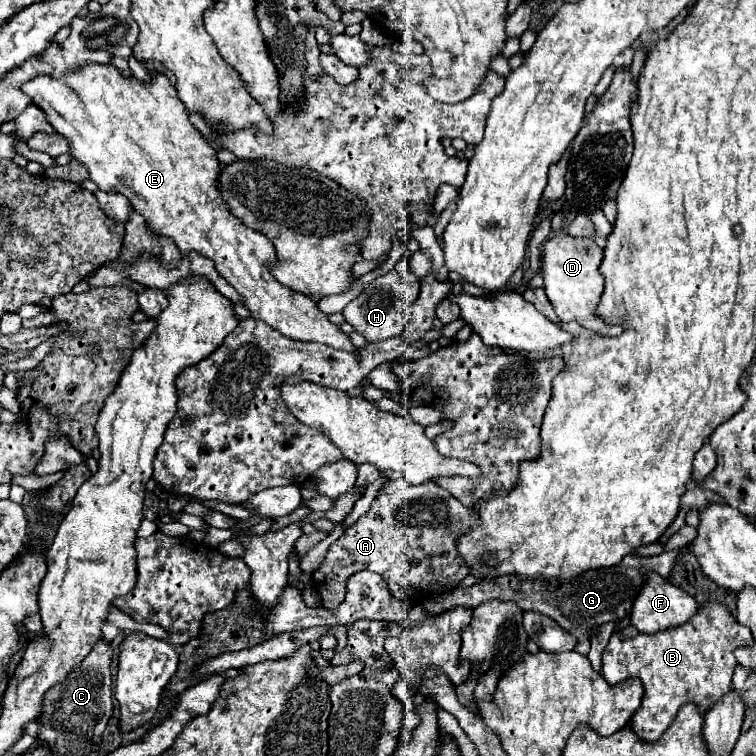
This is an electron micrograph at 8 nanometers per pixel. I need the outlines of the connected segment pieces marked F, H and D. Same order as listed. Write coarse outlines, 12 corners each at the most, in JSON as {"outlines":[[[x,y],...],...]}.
{"outlines":[[[648,576],[630,624],[640,632],[680,626],[696,614],[692,596]],[[396,270],[342,310],[368,342],[402,332],[420,294]],[[594,238],[544,242],[544,290],[562,322],[600,336],[604,256]]]}

